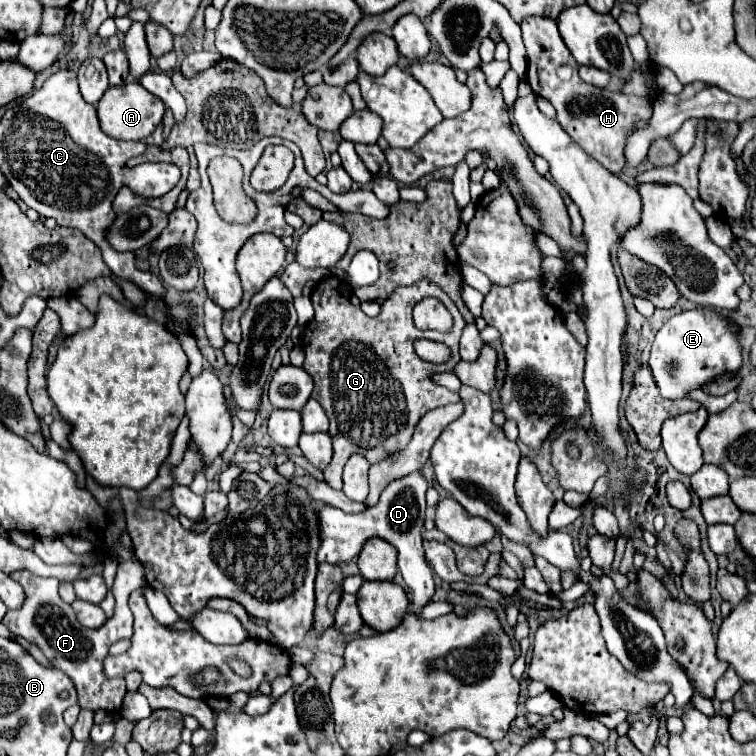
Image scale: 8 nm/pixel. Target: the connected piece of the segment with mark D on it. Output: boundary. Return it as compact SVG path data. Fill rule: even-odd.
M410 473L402 479L392 481L380 495L378 505L370 507L364 513L348 515L334 507L322 507L318 509L320 519L320 537L322 545L318 551L318 563L330 563L340 565L356 557L362 549L362 545L372 539L380 537L388 543L392 543L398 549L398 569L404 577L406 587L412 595L412 613L422 613L422 609L430 603L430 599L436 593L434 585L434 571L430 569L424 549L422 549L422 529L424 529L424 511L426 511L426 489L428 483L422 477L422 473Z

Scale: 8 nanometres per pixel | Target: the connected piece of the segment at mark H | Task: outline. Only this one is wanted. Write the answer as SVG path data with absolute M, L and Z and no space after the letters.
M526 17L522 23L522 37L528 49L528 71L526 81L532 85L534 93L548 99L556 109L556 121L562 129L596 161L600 161L608 171L620 173L624 167L624 141L632 135L634 123L652 117L652 107L648 99L624 93L612 93L584 83L578 77L578 63L568 53L558 27L548 17Z

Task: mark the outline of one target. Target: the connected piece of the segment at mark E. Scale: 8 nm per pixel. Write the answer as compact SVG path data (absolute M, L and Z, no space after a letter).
M696 307L690 311L682 311L666 321L664 327L658 331L648 365L662 397L686 397L688 391L702 387L706 381L712 381L714 377L728 371L736 373L740 369L742 349L738 345L738 333L730 329L724 315L712 309Z

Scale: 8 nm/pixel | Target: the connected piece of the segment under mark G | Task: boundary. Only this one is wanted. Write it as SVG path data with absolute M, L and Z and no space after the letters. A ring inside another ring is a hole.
M334 275L320 281L310 295L316 315L300 337L300 345L306 353L304 369L314 379L312 397L324 407L330 419L328 435L334 443L334 457L324 471L324 479L334 489L342 489L342 469L350 455L360 453L368 463L382 461L390 453L390 441L396 441L394 451L408 445L414 427L424 413L460 401L458 393L436 385L432 373L444 373L456 367L460 361L458 339L466 325L454 301L438 285L426 279L412 287L398 287L392 297L382 303L382 313L378 317L364 315L358 297L348 289L352 287ZM426 297L438 297L454 315L454 329L450 333L416 329L412 309ZM420 337L448 345L452 349L452 359L442 365L418 359L412 343Z

